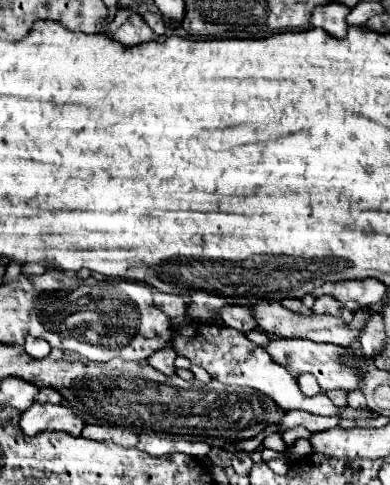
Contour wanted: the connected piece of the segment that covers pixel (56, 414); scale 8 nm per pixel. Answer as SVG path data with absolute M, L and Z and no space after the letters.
M35 402L35 406L31 406L31 410L25 410L21 414L19 426L21 426L23 434L27 434L31 438L35 434L41 434L43 430L67 432L71 436L79 436L81 430L83 430L83 426L85 426L85 422L83 422L83 418L75 416L65 406Z

